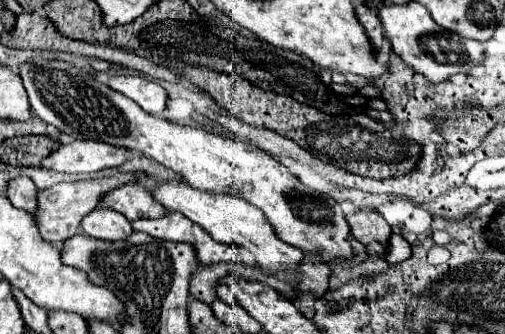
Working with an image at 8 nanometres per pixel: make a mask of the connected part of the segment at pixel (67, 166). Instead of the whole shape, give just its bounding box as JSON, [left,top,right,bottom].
[19,51,351,257]

